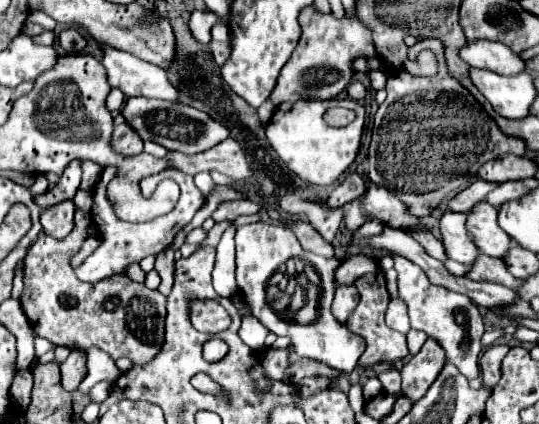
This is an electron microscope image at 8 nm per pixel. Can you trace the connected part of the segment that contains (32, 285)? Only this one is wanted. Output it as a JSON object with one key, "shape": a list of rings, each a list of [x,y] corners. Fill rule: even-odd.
{"shape":[[[75,208],[75,228],[69,236],[61,240],[51,236],[37,238],[27,250],[27,256],[31,258],[25,258],[25,288],[19,298],[21,308],[37,336],[47,338],[57,346],[77,350],[89,350],[95,346],[107,352],[113,360],[127,356],[135,364],[149,362],[163,344],[165,296],[159,290],[149,290],[145,284],[129,280],[127,276],[117,276],[97,284],[81,282],[69,260],[81,250],[89,222],[89,214]]]}

